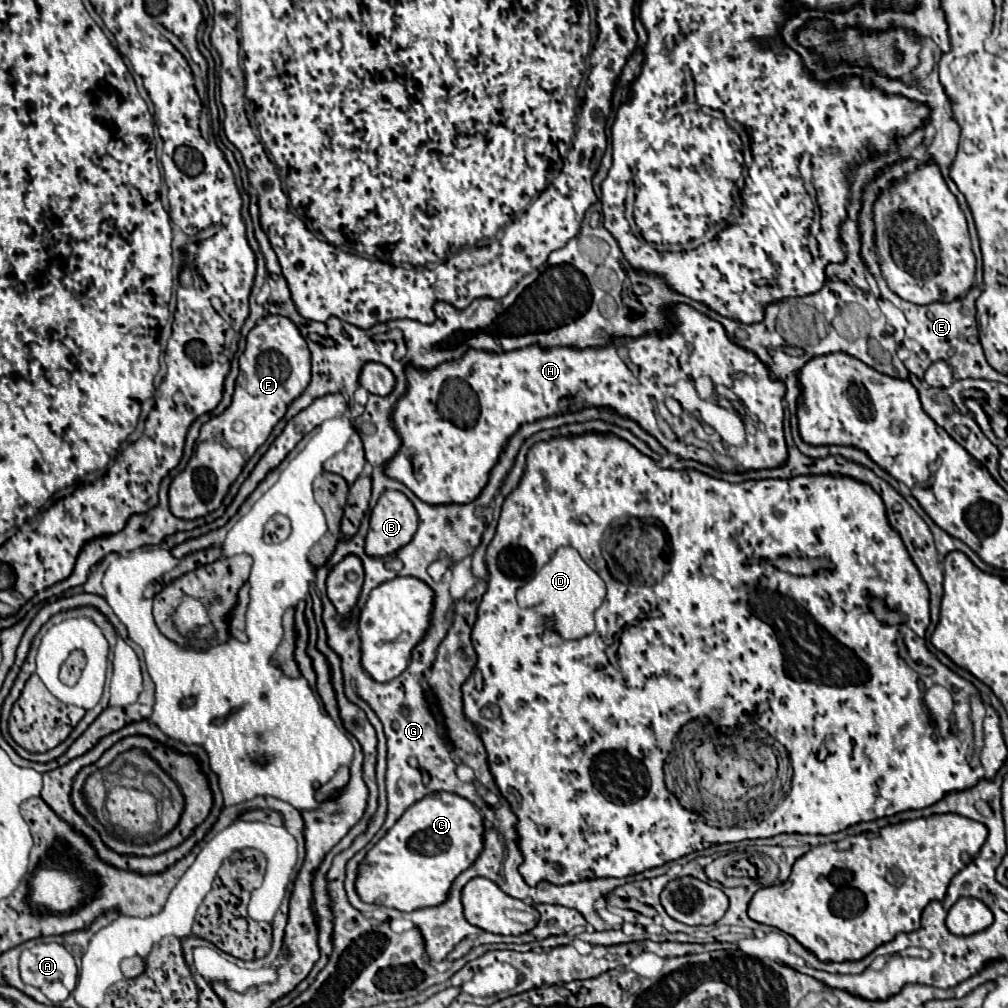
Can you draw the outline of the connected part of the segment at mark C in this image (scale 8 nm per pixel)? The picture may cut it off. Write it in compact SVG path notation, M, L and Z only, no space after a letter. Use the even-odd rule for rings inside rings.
M450 792L424 796L408 808L394 828L360 864L356 890L362 902L412 912L446 902L454 880L484 850L484 818L466 798Z

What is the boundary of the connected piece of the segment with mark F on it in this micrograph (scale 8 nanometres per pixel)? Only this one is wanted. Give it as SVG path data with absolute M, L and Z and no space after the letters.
M266 316L256 324L240 356L240 376L230 408L210 418L196 440L194 454L184 472L170 484L170 512L182 520L196 520L218 510L244 464L266 442L288 406L310 384L310 350L298 328L284 316Z

